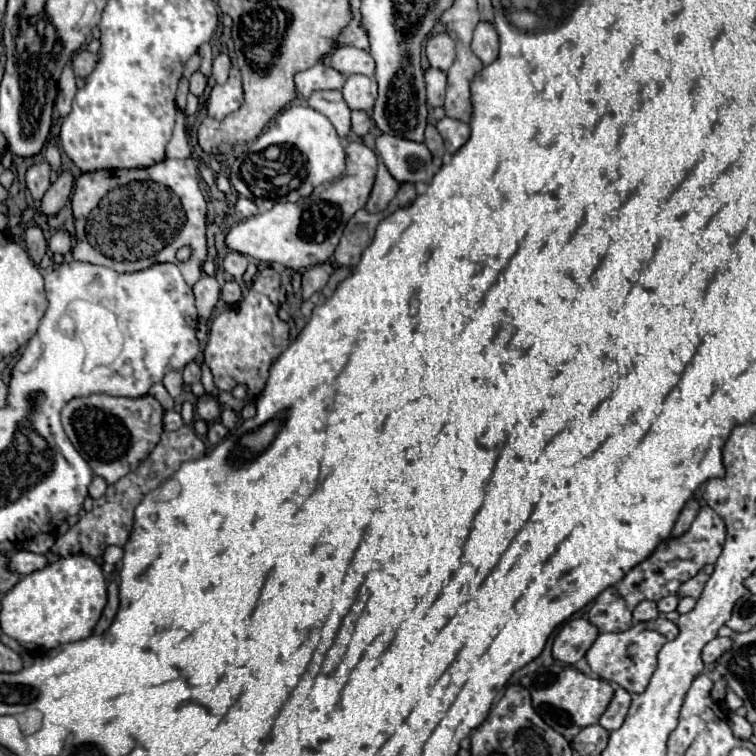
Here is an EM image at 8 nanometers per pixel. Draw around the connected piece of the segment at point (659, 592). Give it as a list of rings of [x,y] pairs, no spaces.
[[[702,506],[696,520],[692,522],[690,530],[678,538],[670,538],[662,542],[650,558],[634,566],[618,584],[606,588],[592,604],[588,612],[588,620],[600,630],[600,632],[624,632],[632,626],[632,610],[642,600],[654,600],[668,594],[676,594],[678,588],[696,576],[706,564],[714,564],[722,552],[722,544],[726,540],[726,526],[722,518],[710,508]]]

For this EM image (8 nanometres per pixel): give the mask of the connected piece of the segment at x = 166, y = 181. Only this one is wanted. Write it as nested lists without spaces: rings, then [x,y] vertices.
[[[192,158],[162,160],[154,166],[140,170],[96,170],[80,174],[74,180],[72,212],[76,226],[76,244],[72,248],[74,260],[100,264],[114,268],[116,272],[138,272],[160,262],[176,262],[176,250],[180,246],[192,246],[194,254],[188,262],[180,264],[182,276],[188,286],[194,286],[202,276],[202,264],[206,260],[206,198],[198,186],[200,172]]]

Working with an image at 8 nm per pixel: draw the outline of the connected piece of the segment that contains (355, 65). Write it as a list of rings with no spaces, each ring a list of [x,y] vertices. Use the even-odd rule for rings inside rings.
[[[350,46],[334,50],[330,58],[330,66],[344,76],[350,76],[350,74],[374,76],[374,60],[370,58],[370,54],[366,50],[356,50]]]

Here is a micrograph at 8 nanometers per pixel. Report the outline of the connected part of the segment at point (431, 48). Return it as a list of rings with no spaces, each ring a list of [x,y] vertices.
[[[444,32],[444,34],[436,34],[426,42],[426,56],[430,60],[432,68],[438,70],[448,70],[456,58],[454,52],[454,42],[452,38]]]

